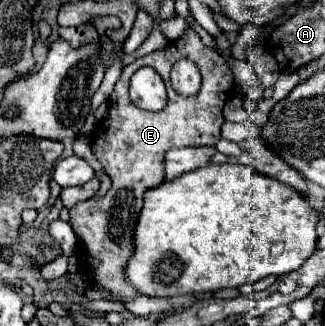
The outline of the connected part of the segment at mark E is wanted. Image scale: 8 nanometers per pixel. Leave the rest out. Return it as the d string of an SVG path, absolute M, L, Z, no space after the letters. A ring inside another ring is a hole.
M187 27L185 33L175 41L179 41L179 45L167 45L167 49L153 51L123 69L109 99L109 111L103 119L105 125L103 121L97 123L93 139L93 155L111 177L111 189L101 199L91 199L85 205L77 205L69 211L71 227L83 239L91 257L89 263L95 269L95 281L113 297L131 299L139 295L131 285L127 285L123 271L133 253L133 229L143 207L143 193L163 181L163 157L167 149L215 145L221 139L219 131L225 121L221 109L235 83L233 73L229 65L225 65L223 57L207 47L191 27ZM183 57L193 59L203 75L203 85L197 97L177 95L169 83L169 71L173 63ZM143 65L153 67L165 81L169 101L163 111L143 111L129 99L129 79Z

